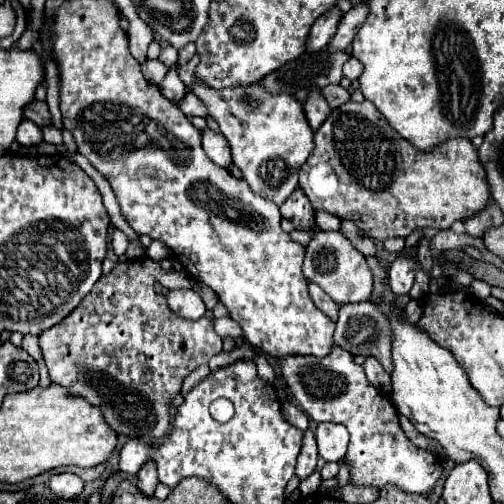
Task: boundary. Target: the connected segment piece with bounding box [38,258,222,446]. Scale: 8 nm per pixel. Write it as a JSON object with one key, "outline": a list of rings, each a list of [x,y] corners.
{"outline":[[[128,260],[118,262],[110,274],[102,274],[92,294],[56,326],[44,330],[40,338],[40,350],[48,368],[52,384],[68,390],[68,394],[88,400],[100,408],[104,420],[118,436],[142,440],[146,444],[158,444],[170,430],[170,406],[180,394],[184,378],[198,366],[208,364],[212,356],[222,352],[222,338],[214,332],[212,318],[204,316],[196,322],[186,322],[172,314],[166,296],[154,292],[156,282],[178,282],[180,272],[164,272],[154,260]]]}

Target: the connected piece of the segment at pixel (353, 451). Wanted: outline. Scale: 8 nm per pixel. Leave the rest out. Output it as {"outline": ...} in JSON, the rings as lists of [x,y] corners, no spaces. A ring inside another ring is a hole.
{"outline":[[[332,346],[326,356],[282,356],[274,366],[284,376],[292,398],[316,422],[340,422],[350,432],[350,452],[344,462],[350,468],[350,484],[398,486],[408,494],[430,494],[442,478],[444,464],[428,450],[418,448],[404,434],[394,404],[380,394],[366,378],[362,366],[354,364],[352,354],[342,346]]]}

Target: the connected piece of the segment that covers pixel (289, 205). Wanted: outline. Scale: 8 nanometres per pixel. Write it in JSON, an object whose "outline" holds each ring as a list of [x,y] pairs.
{"outline":[[[294,190],[294,194],[284,202],[284,206],[280,206],[280,214],[282,218],[290,220],[296,230],[314,234],[318,228],[314,218],[314,208],[304,190]]]}

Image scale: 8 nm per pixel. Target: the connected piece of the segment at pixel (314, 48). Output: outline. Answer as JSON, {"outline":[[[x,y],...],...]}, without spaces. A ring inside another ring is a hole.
{"outline":[[[336,6],[328,12],[328,14],[324,14],[322,18],[318,18],[316,20],[316,24],[312,26],[312,30],[310,30],[310,36],[308,36],[308,44],[306,44],[306,52],[308,54],[316,54],[316,52],[320,52],[326,44],[328,44],[328,40],[332,38],[332,34],[336,32],[336,22],[342,18],[342,14],[336,10]]]}

